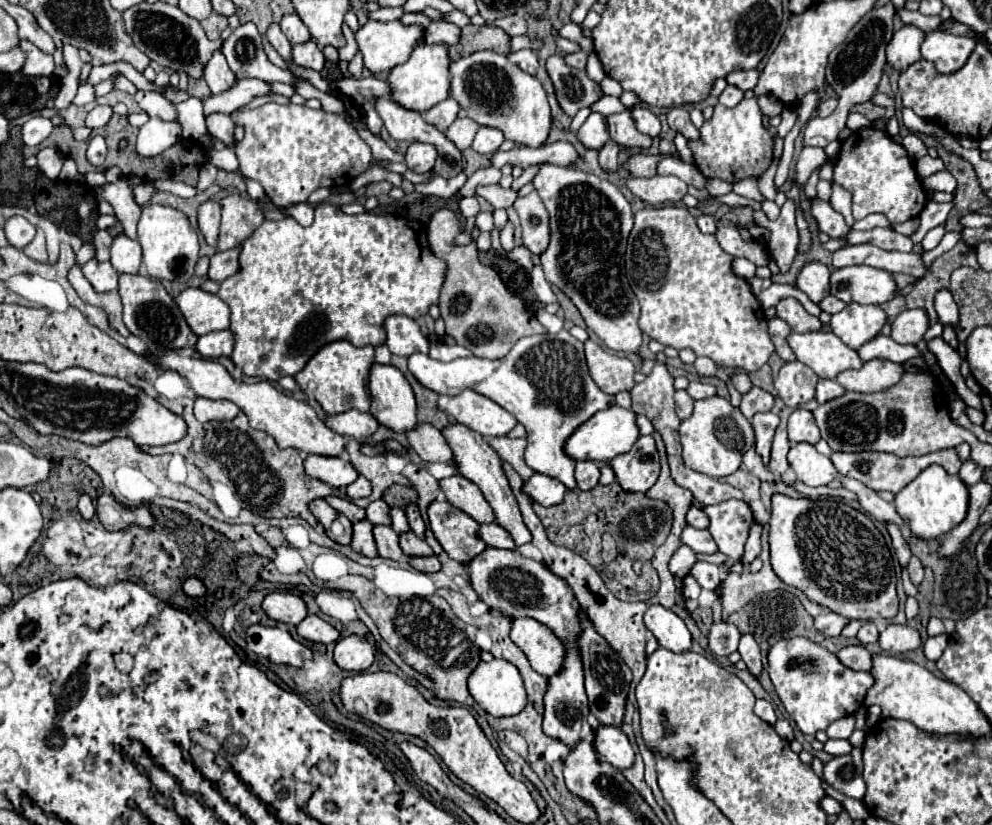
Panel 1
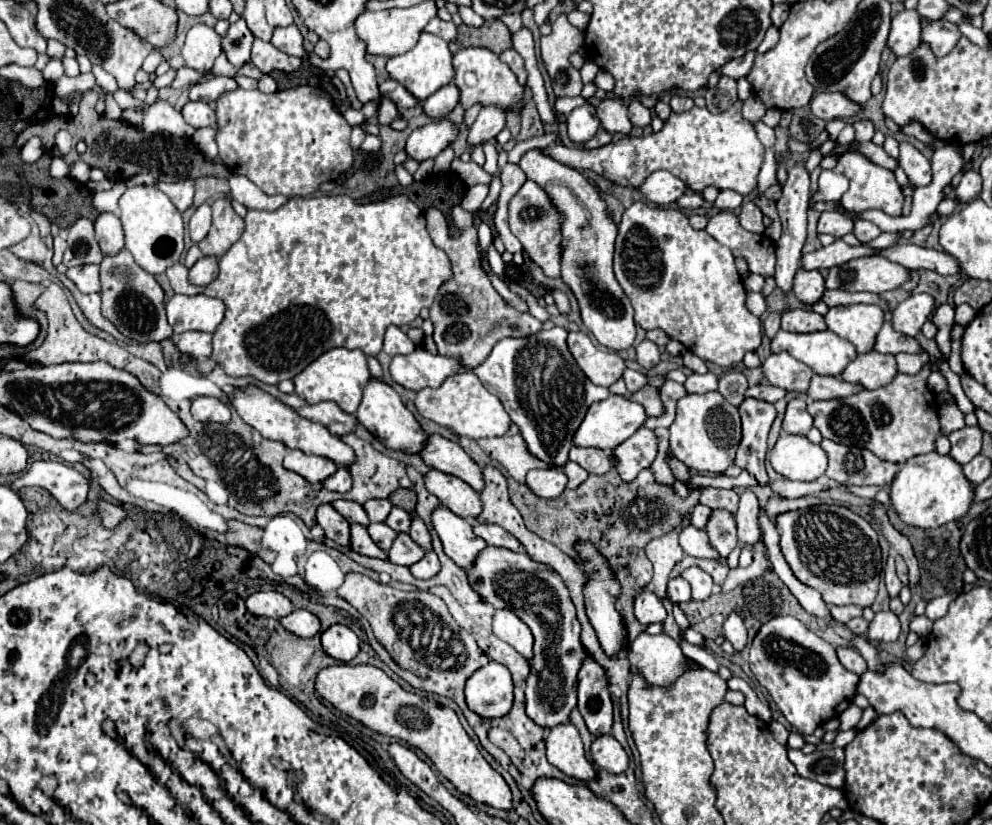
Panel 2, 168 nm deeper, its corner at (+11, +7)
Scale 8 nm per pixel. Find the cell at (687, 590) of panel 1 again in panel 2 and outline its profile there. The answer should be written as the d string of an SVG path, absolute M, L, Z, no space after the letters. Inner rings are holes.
M682 576L672 578L668 582L668 600L672 604L680 604L680 602L690 600L690 584L686 580L682 580Z

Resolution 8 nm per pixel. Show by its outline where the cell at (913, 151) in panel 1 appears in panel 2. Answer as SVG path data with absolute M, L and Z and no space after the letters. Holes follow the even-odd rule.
M900 144L898 162L914 186L926 186L932 180L930 160L924 158L912 144Z

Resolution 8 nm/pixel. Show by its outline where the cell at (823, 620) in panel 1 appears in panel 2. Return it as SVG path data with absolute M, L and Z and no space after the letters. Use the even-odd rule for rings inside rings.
M830 606L830 612L838 622L844 622L844 624L850 622L852 618L862 616L862 608L860 606Z

